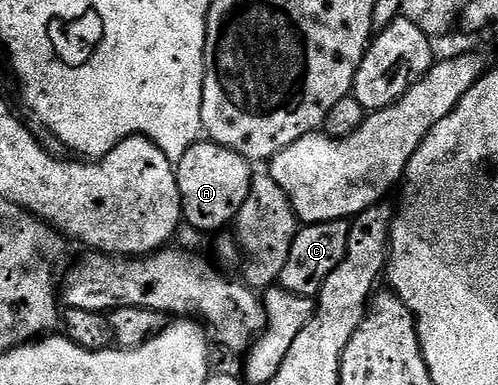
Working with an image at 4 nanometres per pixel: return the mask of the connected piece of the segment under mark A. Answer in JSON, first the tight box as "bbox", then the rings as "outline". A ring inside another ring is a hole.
{"bbox":[175,140,254,232],"outline":[[[201,140],[193,144],[182,156],[180,162],[175,163],[176,179],[178,180],[178,192],[180,193],[180,209],[185,223],[192,225],[199,232],[205,230],[220,230],[224,225],[235,223],[239,216],[239,210],[250,192],[254,175],[253,167],[248,159],[230,148],[220,146],[211,140]]]}

